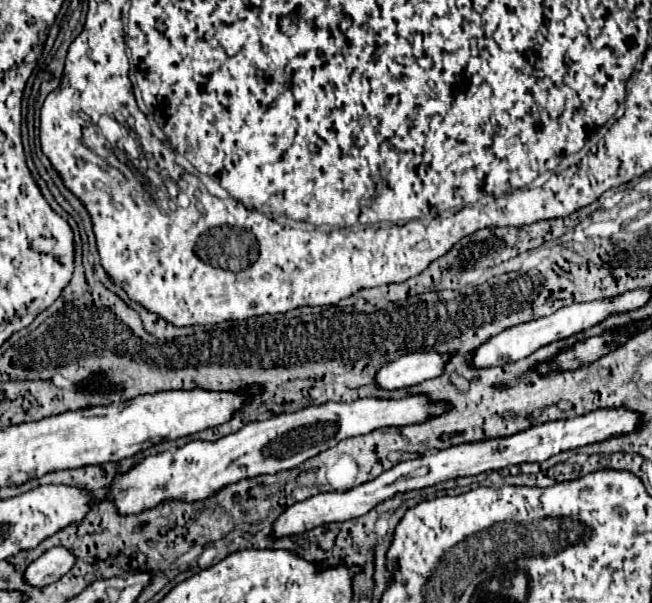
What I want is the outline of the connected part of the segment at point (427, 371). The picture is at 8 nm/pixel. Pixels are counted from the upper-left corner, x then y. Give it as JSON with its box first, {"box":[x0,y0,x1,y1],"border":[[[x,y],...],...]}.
{"box":[377,352,451,390],"border":[[[413,352],[407,356],[401,356],[399,360],[391,362],[389,366],[383,366],[377,372],[377,386],[385,390],[397,390],[397,388],[409,388],[423,380],[437,378],[443,374],[445,364],[451,360],[451,352]]]}

